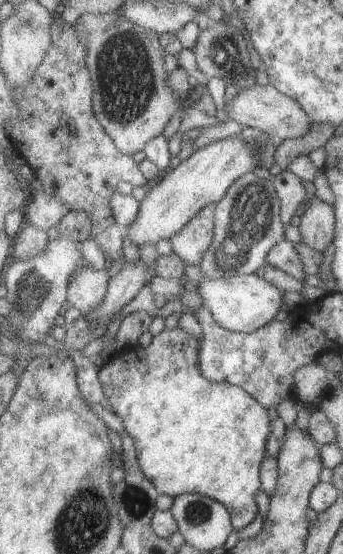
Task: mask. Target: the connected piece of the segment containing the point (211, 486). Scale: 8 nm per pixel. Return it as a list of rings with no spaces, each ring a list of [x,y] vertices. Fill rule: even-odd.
[[[177,326],[174,329],[163,328],[158,335],[151,337],[151,342],[147,347],[137,346],[136,348],[124,349],[109,354],[107,361],[99,367],[96,377],[100,383],[102,395],[109,405],[108,408],[112,413],[120,417],[125,433],[129,434],[136,443],[138,465],[141,466],[142,473],[145,473],[145,476],[153,482],[158,496],[176,497],[183,493],[195,493],[218,501],[228,511],[234,530],[241,530],[256,517],[258,509],[256,501],[254,501],[254,495],[256,495],[256,489],[260,486],[258,469],[262,459],[265,457],[264,445],[266,445],[266,437],[271,432],[268,413],[262,405],[258,405],[258,402],[254,401],[241,387],[227,383],[212,383],[212,381],[208,381],[208,379],[200,375],[200,371],[198,371],[198,343],[196,343],[196,338],[188,335],[184,329],[180,329]]]

